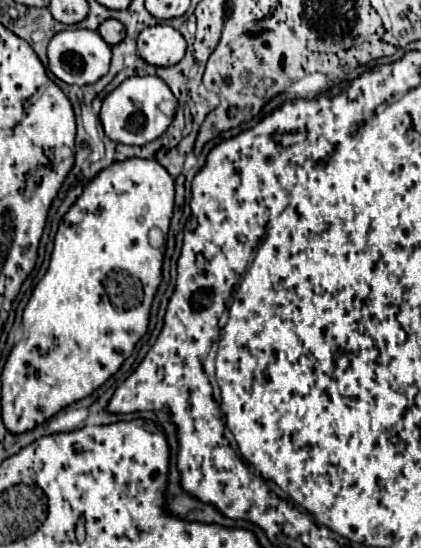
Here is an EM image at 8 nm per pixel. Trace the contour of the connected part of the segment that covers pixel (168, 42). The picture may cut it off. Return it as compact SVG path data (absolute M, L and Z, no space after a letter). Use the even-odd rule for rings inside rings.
M153 25L141 31L137 39L137 53L149 65L171 67L183 59L185 39L169 25Z

